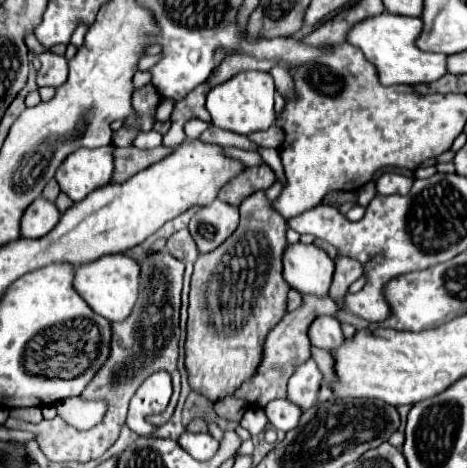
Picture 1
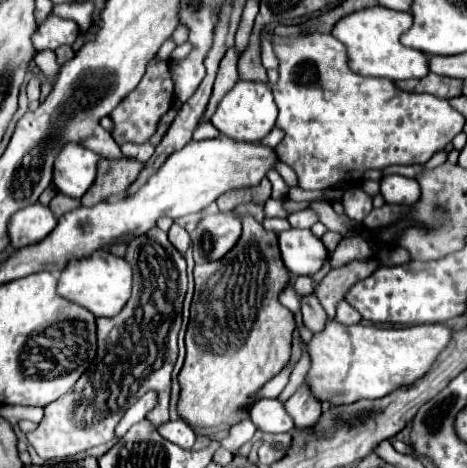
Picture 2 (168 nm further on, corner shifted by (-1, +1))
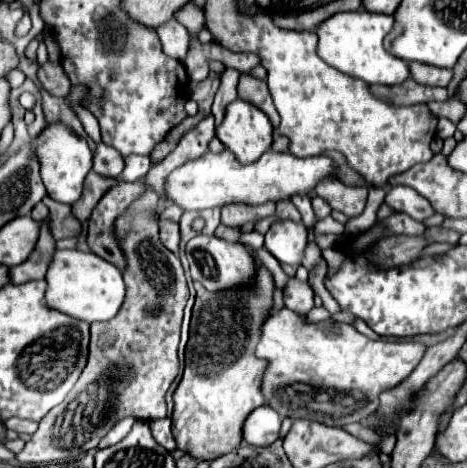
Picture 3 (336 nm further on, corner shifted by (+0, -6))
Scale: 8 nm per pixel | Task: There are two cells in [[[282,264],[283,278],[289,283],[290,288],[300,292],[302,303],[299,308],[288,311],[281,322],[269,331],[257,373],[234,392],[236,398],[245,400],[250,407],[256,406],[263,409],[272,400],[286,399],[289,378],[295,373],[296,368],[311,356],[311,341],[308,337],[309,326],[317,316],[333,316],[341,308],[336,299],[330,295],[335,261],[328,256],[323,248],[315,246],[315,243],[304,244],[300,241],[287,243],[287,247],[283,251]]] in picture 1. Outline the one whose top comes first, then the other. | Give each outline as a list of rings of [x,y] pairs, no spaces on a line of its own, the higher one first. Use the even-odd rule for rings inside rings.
[[[287,243],[282,257],[282,275],[290,288],[301,295],[330,293],[335,261],[315,243]]]
[[[330,293],[302,295],[301,306],[288,311],[288,314],[281,319],[281,322],[269,331],[264,343],[263,358],[257,373],[251,380],[243,383],[241,388],[234,392],[234,396],[248,402],[250,407],[256,406],[262,409],[272,400],[286,399],[289,378],[295,373],[296,368],[301,366],[301,363],[305,363],[311,356],[311,341],[308,337],[309,326],[317,316],[333,316],[340,308],[340,304],[336,302],[336,299]]]

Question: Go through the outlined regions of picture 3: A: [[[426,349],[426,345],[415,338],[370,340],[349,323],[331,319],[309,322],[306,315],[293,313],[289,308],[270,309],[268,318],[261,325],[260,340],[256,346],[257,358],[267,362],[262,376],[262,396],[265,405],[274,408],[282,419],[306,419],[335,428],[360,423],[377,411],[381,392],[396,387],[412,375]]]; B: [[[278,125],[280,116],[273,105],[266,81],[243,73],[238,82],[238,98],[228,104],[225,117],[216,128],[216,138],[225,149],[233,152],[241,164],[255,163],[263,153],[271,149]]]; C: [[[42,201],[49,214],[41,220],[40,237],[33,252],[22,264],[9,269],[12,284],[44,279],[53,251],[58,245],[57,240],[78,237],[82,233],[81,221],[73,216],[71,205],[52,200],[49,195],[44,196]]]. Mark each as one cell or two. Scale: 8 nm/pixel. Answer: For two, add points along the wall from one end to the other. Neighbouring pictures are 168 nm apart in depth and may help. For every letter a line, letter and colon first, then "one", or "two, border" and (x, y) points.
A: one
B: two, border (238, 97), (256, 105), (267, 116), (275, 133)
C: two, border (48, 215), (50, 218), (50, 234), (56, 242)

